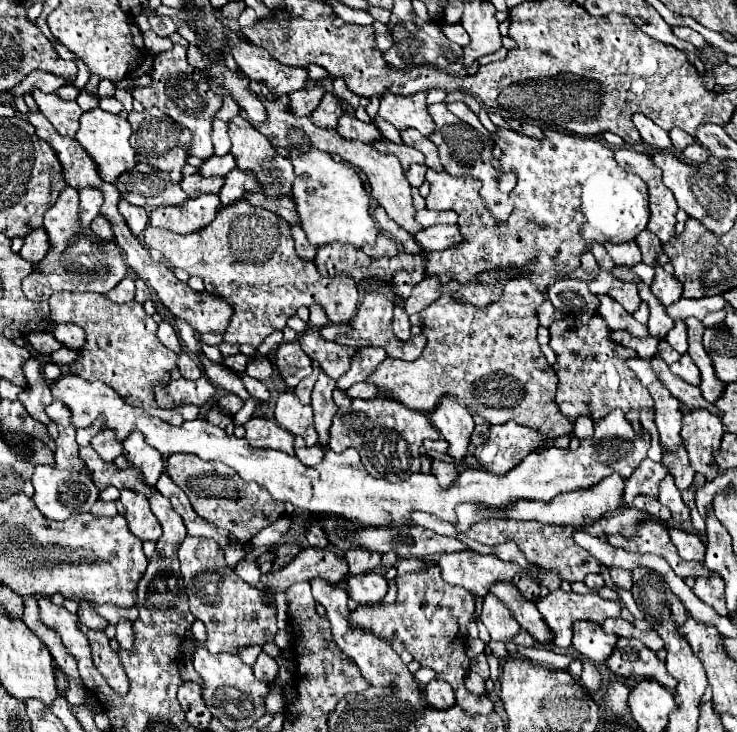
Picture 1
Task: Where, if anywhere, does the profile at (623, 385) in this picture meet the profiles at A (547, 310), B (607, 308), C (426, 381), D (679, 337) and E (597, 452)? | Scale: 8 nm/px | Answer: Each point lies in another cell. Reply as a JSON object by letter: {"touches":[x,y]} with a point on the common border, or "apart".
{"A":{"touches":[555,321]},"B":{"touches":[604,321]},"C":{"touches":[555,395]},"D":"apart","E":{"touches":[608,413]}}

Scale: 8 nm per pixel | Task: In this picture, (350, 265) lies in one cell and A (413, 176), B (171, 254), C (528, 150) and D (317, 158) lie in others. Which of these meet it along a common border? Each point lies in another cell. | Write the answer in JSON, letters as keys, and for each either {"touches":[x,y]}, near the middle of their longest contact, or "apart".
{"A":"apart","B":{"touches":[333,275]},"C":{"touches":[425,264]},"D":{"touches":[341,243]}}

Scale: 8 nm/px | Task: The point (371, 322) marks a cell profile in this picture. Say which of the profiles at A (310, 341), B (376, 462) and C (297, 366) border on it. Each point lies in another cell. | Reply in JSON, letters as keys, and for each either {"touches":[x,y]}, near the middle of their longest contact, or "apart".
{"A":{"touches":[344,344]},"B":"apart","C":"apart"}

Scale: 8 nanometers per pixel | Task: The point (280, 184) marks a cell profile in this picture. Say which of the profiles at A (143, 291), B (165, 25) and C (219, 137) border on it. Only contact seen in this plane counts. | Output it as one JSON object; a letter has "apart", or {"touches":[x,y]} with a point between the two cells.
{"A":"apart","B":"apart","C":{"touches":[229,138]}}

